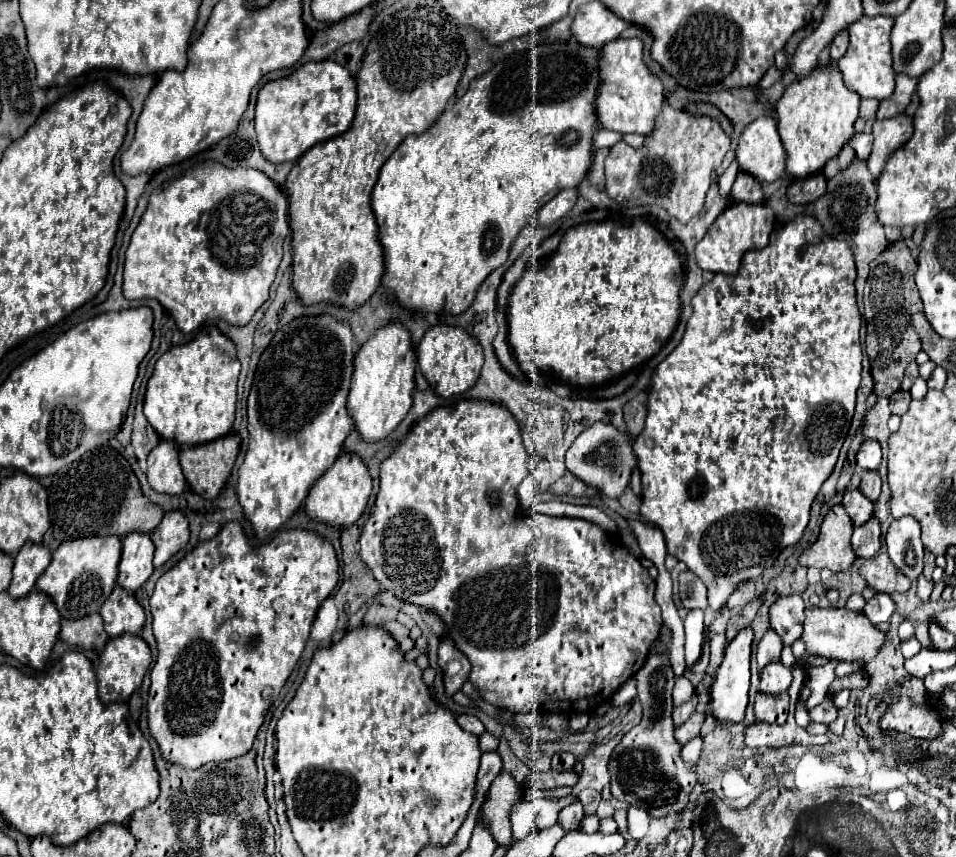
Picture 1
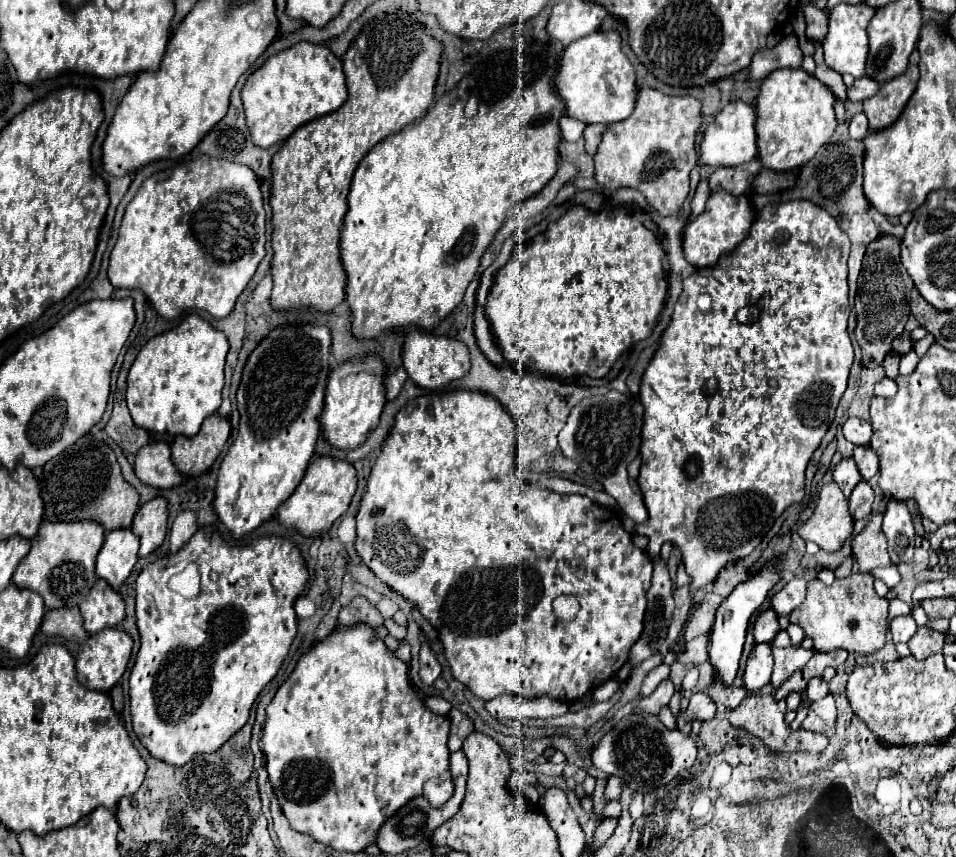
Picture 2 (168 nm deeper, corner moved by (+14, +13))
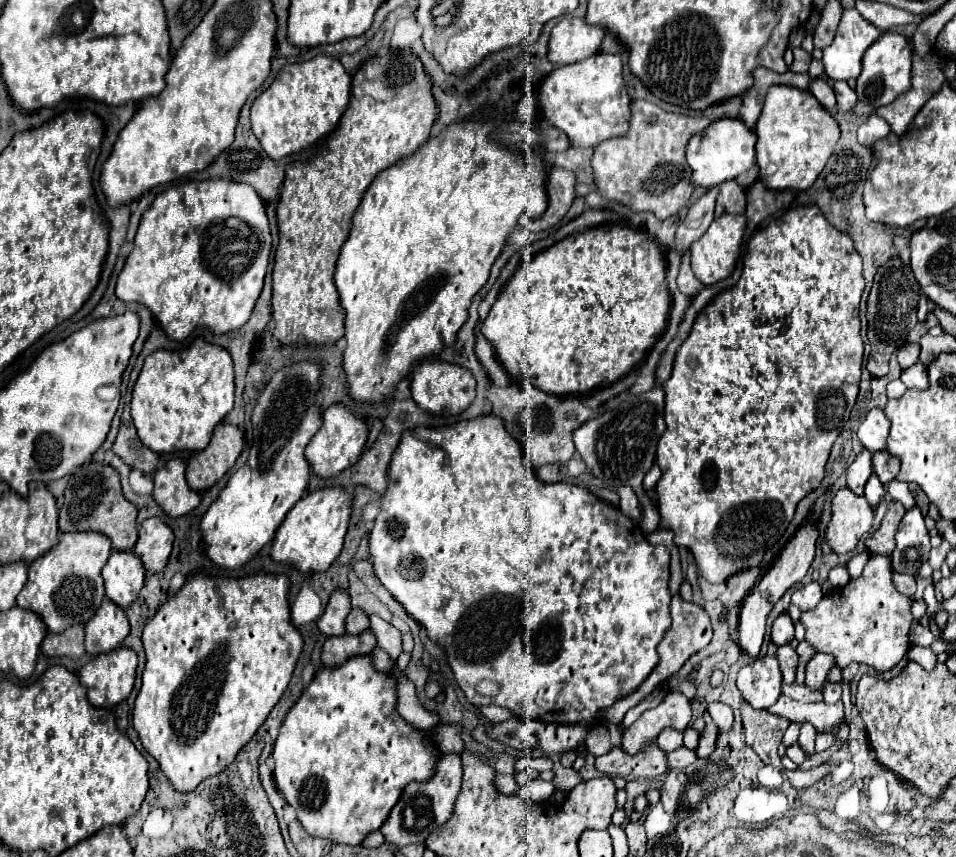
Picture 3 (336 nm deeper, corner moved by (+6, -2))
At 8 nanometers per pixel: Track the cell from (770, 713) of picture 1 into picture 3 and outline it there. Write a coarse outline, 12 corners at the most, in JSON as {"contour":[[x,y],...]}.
{"contour":[[790,645],[776,655],[786,685],[794,683],[798,653]]}

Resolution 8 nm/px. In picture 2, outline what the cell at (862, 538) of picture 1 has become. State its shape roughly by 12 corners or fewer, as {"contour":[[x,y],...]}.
{"contour":[[866,480],[850,496],[854,520],[868,518],[874,490]]}

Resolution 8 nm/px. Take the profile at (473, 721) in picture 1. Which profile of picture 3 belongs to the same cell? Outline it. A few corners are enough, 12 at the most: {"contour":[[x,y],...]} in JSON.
{"contour":[[406,677],[398,681],[398,713],[414,727],[432,731],[438,713],[422,707]]}

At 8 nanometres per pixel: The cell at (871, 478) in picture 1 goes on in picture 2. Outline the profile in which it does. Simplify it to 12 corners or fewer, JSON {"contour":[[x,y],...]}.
{"contour":[[868,444],[854,448],[864,480],[878,474],[878,456]]}

